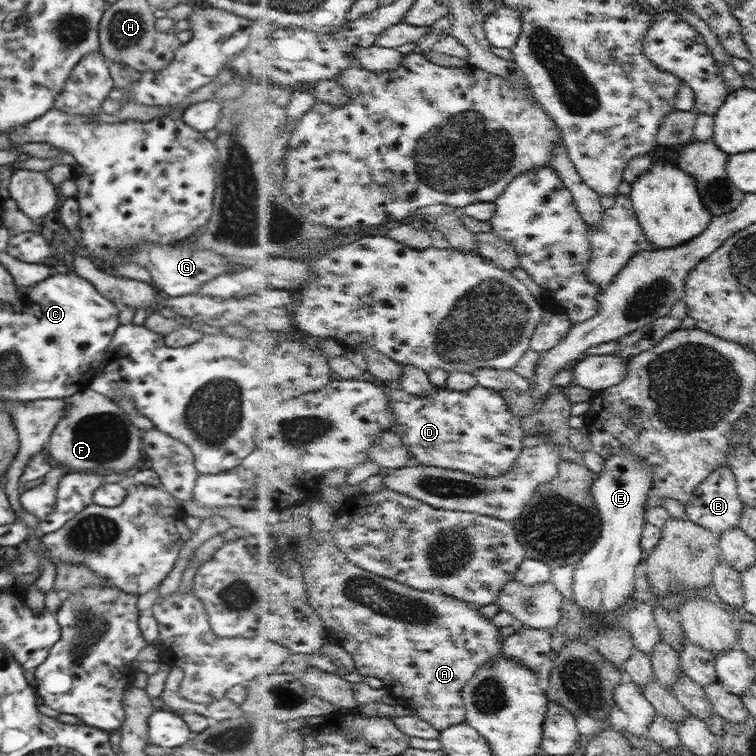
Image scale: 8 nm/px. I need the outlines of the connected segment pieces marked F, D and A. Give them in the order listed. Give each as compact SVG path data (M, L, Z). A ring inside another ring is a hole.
M90 388L64 399L68 403L68 412L56 424L52 438L48 441L48 446L46 447L48 454L50 454L48 460L53 466L64 467L78 473L93 472L102 475L124 473L138 468L143 460L141 446L144 430L138 428L138 426L131 425L130 416L123 408L120 408L110 398Z
M480 384L472 390L460 392L446 385L438 388L440 392L436 396L414 396L404 388L385 388L400 419L398 433L412 448L416 463L491 478L505 476L506 472L517 468L526 448L524 419L513 412L498 390Z
M312 532L310 537L314 537L316 542L288 546L296 549L302 561L313 608L322 615L331 639L354 655L357 672L365 677L382 678L395 698L402 696L410 700L417 714L432 721L440 730L466 723L466 685L490 660L504 653L505 641L502 641L500 626L492 618L484 616L477 605L449 596L444 591L414 588L354 564L332 532Z

